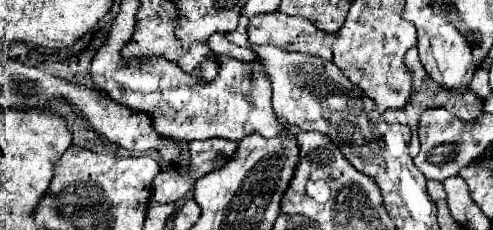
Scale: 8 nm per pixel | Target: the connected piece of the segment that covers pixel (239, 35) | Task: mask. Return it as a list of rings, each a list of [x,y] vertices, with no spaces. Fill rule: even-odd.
[[[245,16],[245,26],[239,26],[235,32],[227,32],[227,40],[237,44],[237,46],[251,46],[247,40],[247,26],[249,26],[249,18]]]

